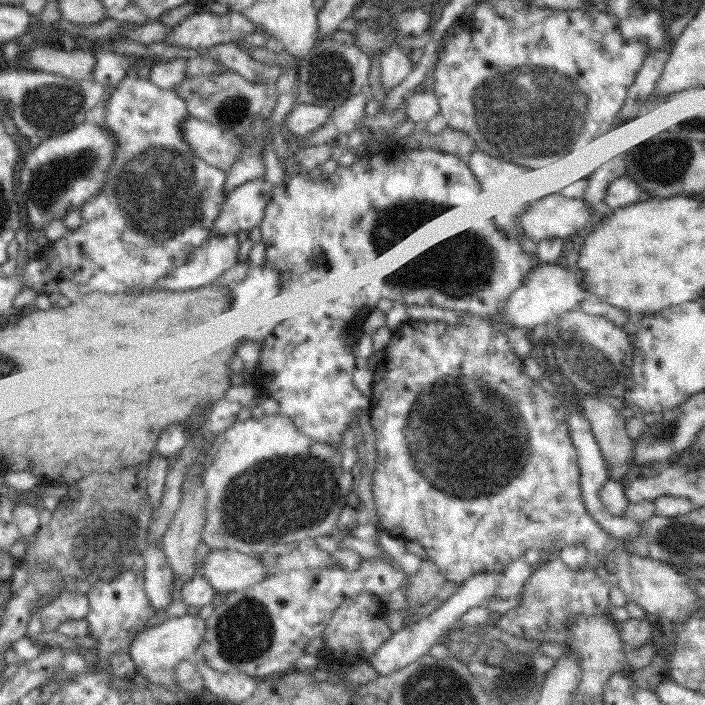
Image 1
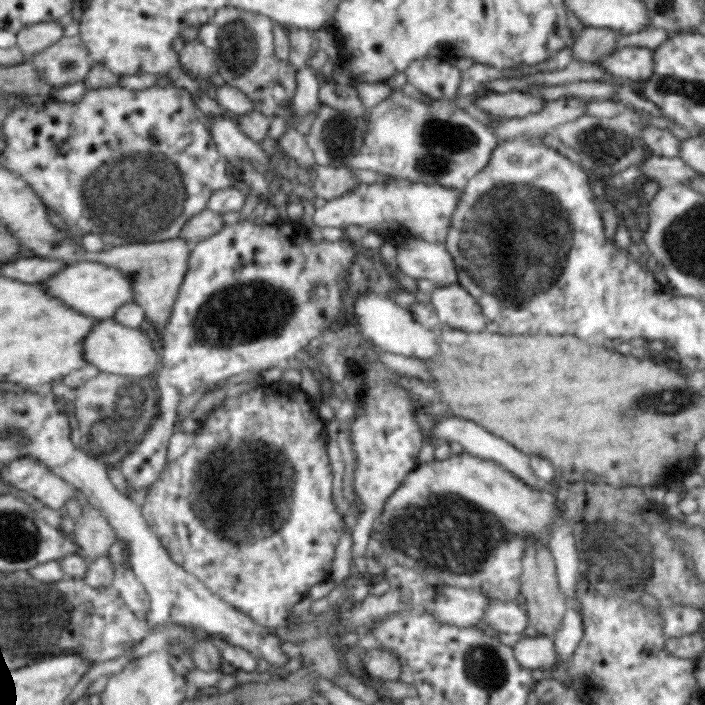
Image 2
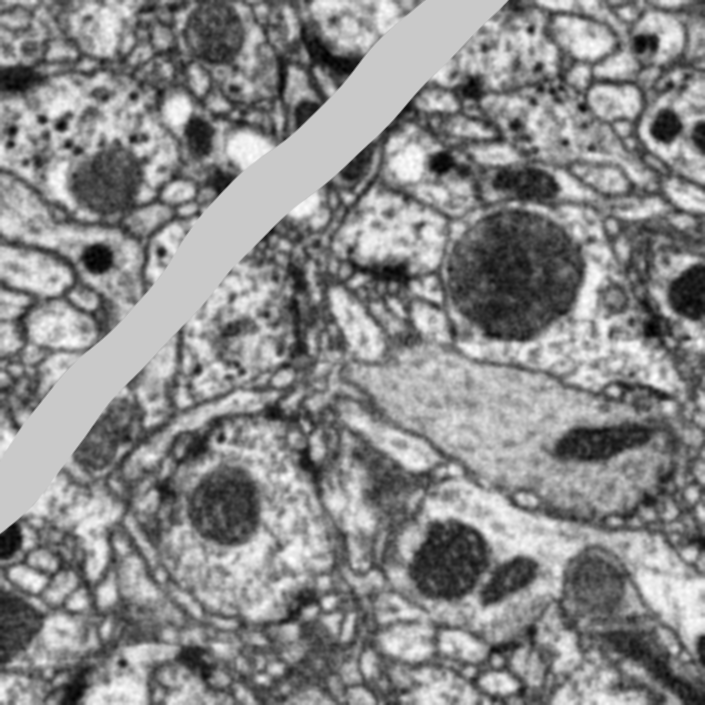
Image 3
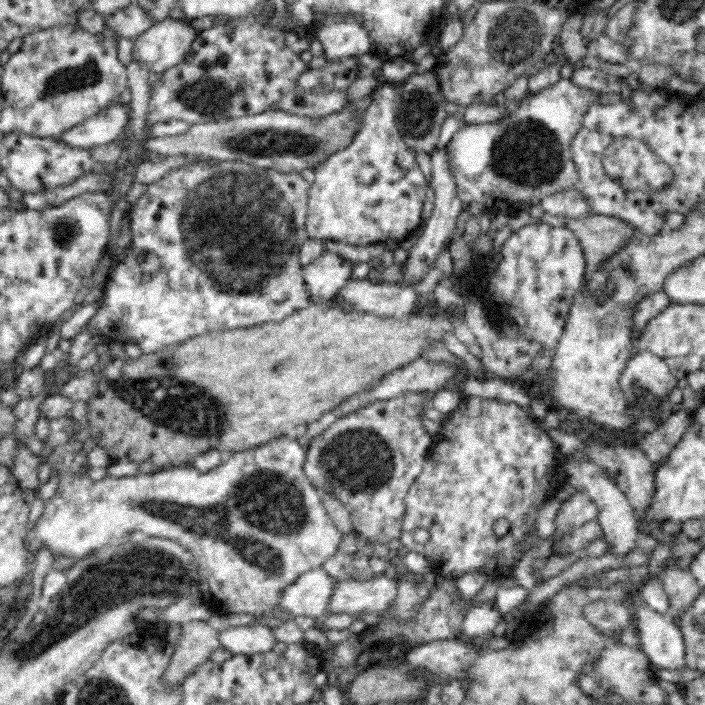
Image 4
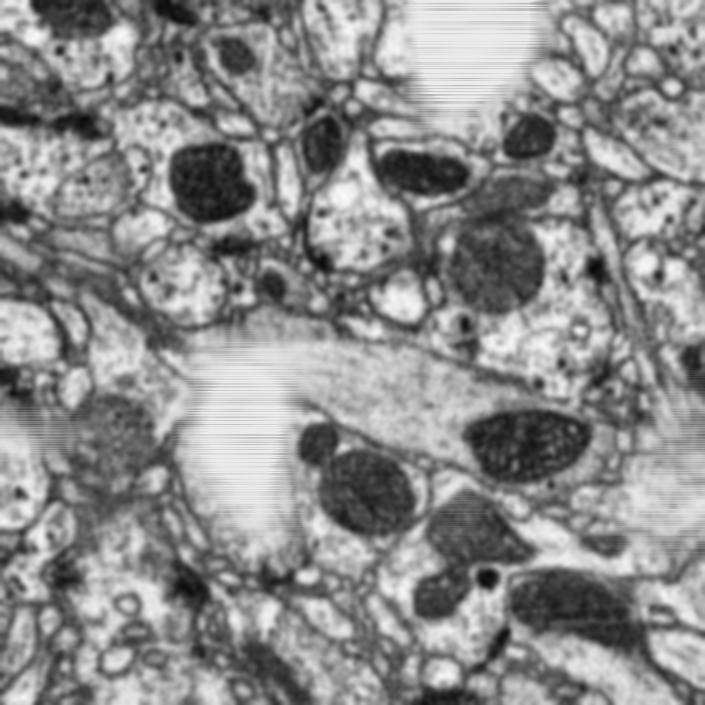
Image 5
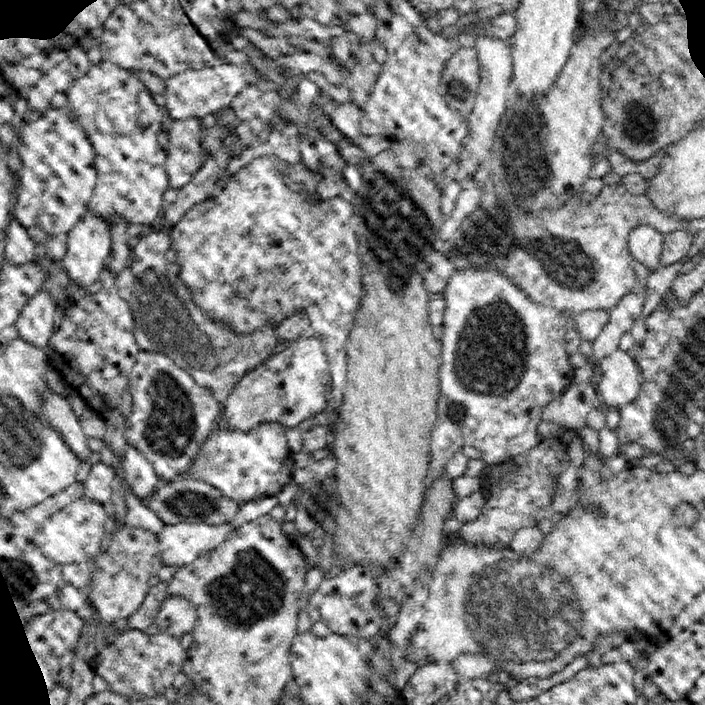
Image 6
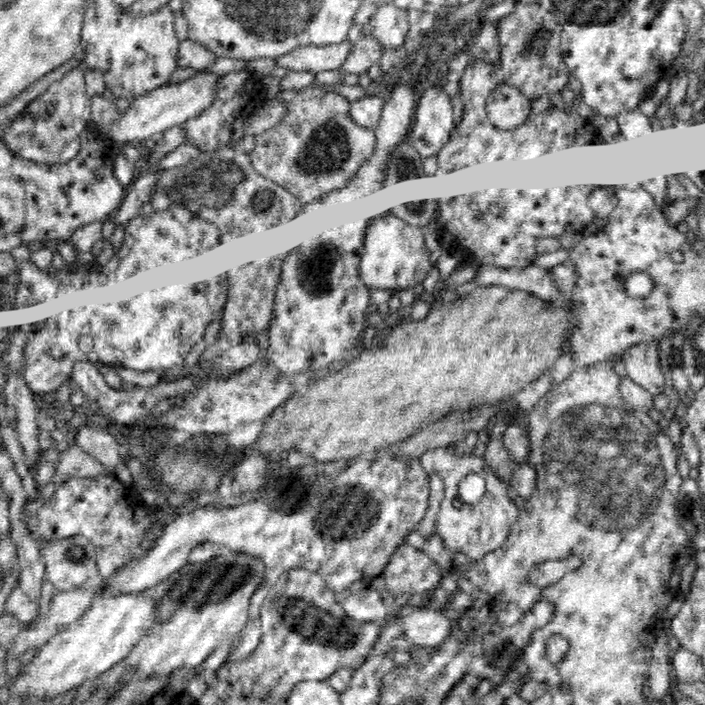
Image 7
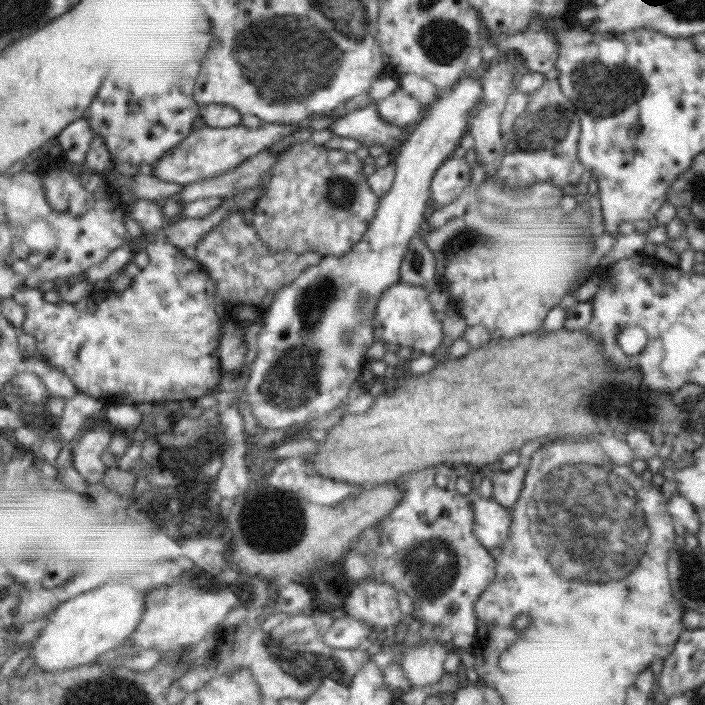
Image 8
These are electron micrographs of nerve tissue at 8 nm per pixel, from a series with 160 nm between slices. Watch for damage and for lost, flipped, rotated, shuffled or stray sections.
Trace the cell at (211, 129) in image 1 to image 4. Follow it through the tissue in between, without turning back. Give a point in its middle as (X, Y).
(339, 207)

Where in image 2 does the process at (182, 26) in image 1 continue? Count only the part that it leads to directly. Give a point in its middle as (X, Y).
(435, 78)

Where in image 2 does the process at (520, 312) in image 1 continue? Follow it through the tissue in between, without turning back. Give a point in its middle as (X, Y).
(116, 349)

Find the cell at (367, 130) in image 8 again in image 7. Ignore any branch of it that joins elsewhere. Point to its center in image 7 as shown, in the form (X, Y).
(310, 59)

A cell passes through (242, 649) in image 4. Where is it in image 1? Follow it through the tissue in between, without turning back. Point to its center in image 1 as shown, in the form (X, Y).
(155, 653)

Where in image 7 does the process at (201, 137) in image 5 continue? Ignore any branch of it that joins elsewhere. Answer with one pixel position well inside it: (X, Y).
(494, 208)

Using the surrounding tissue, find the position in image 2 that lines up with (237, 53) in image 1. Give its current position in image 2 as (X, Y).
(428, 106)

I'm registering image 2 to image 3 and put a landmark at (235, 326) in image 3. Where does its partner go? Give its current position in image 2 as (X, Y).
(232, 308)

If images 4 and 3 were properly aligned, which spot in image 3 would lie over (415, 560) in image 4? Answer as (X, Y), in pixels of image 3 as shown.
(318, 597)

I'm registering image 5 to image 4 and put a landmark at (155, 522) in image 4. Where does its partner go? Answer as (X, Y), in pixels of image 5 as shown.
(565, 561)

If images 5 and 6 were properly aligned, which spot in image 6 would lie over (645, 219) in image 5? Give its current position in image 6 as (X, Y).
(141, 168)

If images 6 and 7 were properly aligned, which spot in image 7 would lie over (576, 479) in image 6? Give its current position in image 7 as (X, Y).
(491, 555)

